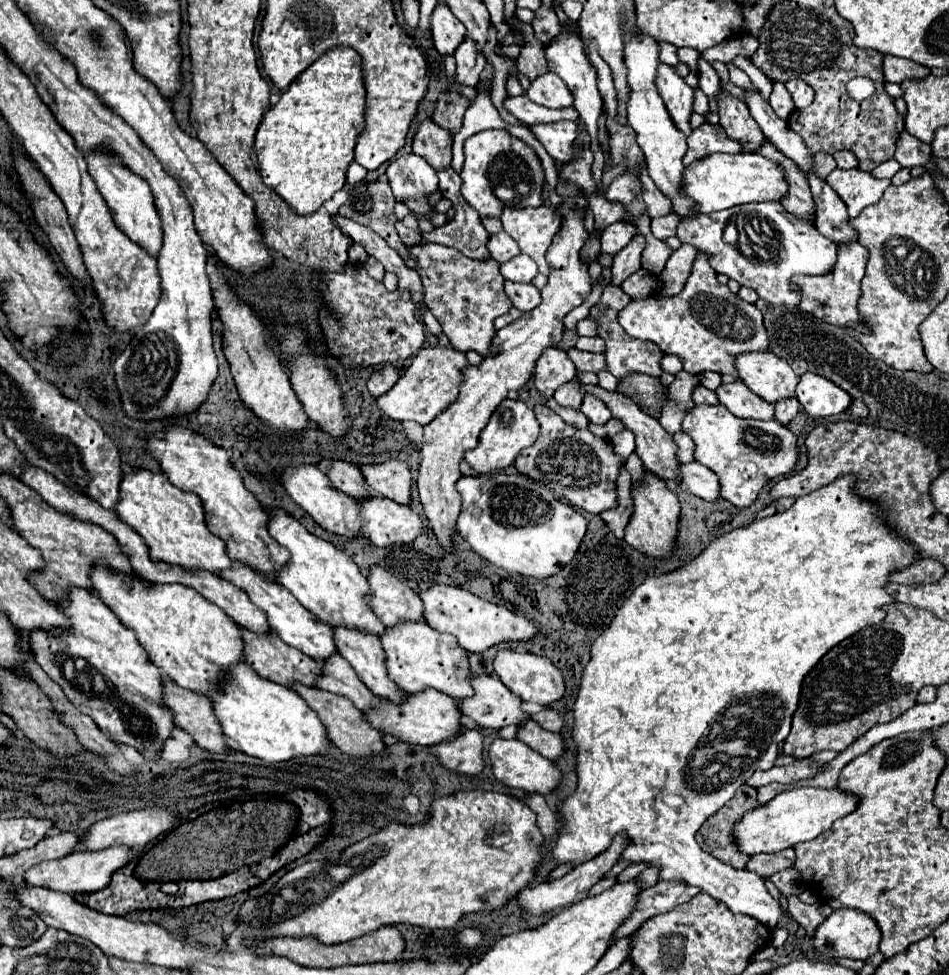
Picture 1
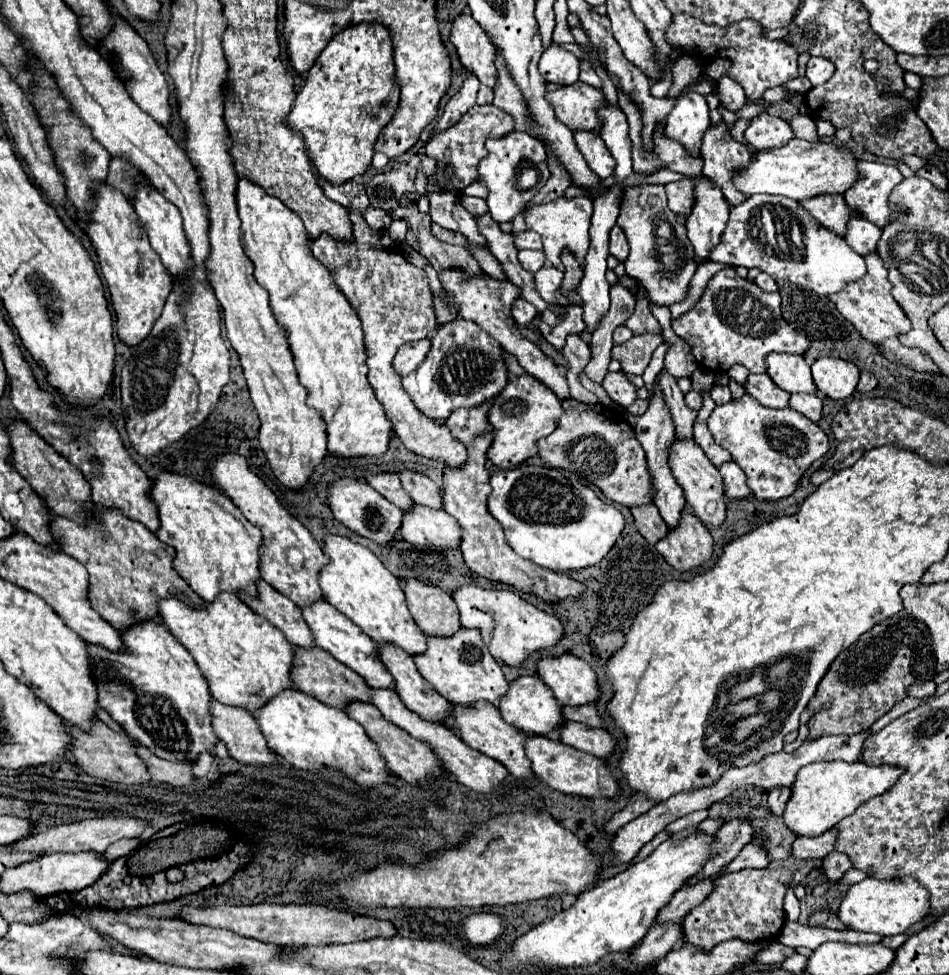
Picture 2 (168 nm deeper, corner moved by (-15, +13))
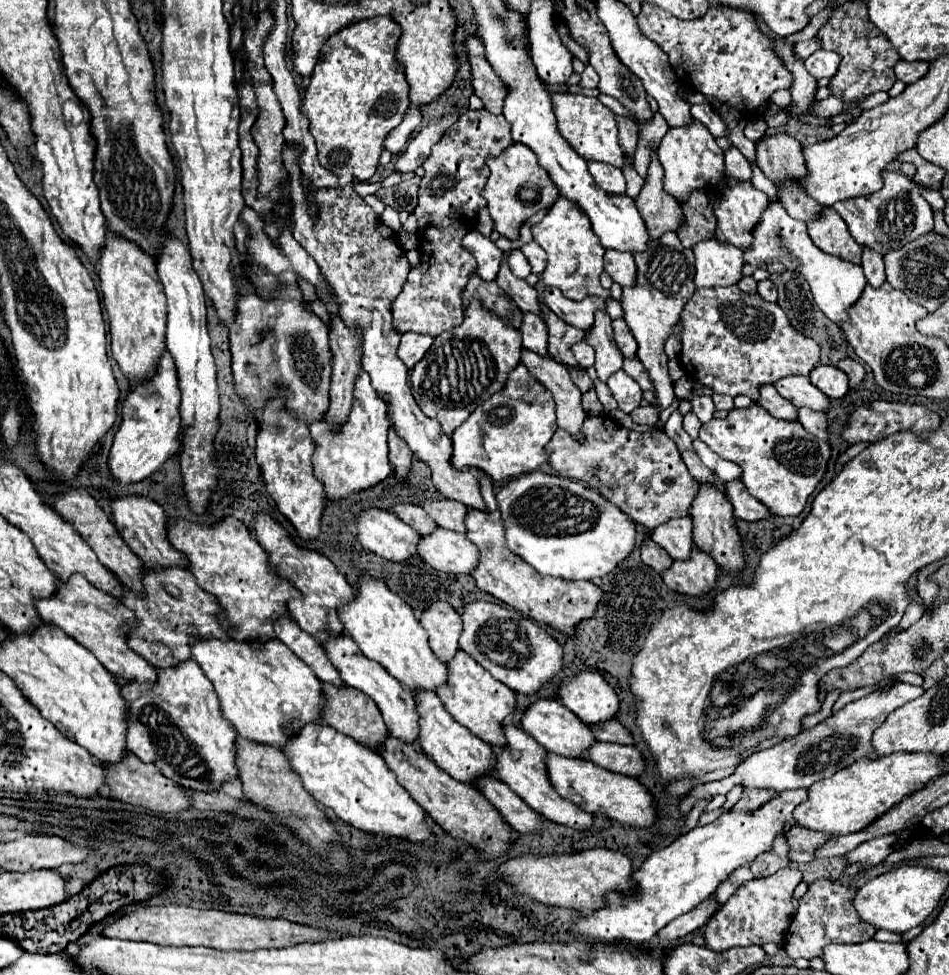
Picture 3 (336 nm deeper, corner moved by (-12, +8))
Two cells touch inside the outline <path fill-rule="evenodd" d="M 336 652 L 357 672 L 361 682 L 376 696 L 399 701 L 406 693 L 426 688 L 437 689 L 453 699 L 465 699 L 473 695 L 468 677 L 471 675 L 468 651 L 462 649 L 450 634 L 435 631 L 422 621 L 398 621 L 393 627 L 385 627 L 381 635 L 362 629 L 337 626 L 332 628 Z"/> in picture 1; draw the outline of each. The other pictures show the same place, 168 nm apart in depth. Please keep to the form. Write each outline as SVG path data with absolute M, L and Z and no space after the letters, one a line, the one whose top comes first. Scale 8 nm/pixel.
M407 620L385 627L385 632L378 637L384 651L386 673L402 692L415 693L432 688L456 700L473 695L468 683L471 675L468 651L462 649L453 635L435 631L422 621Z
M337 626L332 628L332 634L336 652L349 662L349 665L357 672L357 676L359 676L361 682L370 689L371 693L374 693L376 696L387 697L390 701L399 701L405 696L406 692L402 692L402 689L389 679L386 673L384 651L376 633L367 632L362 629Z

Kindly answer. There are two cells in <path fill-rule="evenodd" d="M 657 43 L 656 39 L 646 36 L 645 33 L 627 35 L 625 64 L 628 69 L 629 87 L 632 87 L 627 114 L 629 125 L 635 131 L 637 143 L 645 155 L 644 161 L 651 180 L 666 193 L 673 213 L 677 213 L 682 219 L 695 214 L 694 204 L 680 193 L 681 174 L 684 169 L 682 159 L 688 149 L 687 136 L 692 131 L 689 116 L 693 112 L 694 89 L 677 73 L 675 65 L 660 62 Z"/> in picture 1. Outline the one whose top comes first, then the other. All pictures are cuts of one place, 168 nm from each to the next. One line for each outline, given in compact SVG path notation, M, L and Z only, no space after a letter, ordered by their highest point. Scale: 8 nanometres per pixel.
M638 32L636 35L627 35L625 45L625 64L627 65L627 78L632 93L629 96L627 114L629 125L635 131L637 143L645 155L649 176L655 182L672 204L673 213L677 213L682 219L695 214L694 204L680 193L681 174L683 174L684 163L682 159L687 152L687 136L677 128L675 121L670 117L661 96L654 88L654 74L660 60L658 56L658 41L645 33Z
M661 62L657 67L657 73L654 74L654 88L657 89L677 128L689 136L692 131L689 116L693 112L694 89L689 87L684 77L677 73L675 65Z

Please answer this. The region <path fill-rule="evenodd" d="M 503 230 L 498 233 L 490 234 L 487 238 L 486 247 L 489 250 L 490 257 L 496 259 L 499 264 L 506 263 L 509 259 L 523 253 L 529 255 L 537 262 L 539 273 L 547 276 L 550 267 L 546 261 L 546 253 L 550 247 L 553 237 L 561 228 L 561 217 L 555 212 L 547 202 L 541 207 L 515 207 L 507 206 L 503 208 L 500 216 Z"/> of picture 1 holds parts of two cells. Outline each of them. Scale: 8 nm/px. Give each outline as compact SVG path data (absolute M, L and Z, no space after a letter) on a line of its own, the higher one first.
M547 202L541 207L503 208L500 216L503 230L516 241L521 253L537 262L539 273L547 276L550 267L546 253L561 228L561 217Z
M505 230L490 234L486 242L490 257L496 259L499 264L506 263L509 259L521 254L516 241L512 239Z

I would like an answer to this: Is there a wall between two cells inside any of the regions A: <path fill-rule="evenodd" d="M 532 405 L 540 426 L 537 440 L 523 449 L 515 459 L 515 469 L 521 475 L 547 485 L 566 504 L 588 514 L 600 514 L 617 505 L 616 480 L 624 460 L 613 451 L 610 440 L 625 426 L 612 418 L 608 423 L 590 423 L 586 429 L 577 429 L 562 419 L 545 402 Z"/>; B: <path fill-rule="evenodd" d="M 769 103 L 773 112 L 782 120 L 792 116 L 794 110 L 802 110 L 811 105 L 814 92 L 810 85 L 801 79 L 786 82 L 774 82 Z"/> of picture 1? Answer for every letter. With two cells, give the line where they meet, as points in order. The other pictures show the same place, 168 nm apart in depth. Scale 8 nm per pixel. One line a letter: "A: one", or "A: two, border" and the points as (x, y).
A: two, border (587, 430), (598, 436), (609, 440)
B: two, border (785, 82), (784, 87), (796, 109)

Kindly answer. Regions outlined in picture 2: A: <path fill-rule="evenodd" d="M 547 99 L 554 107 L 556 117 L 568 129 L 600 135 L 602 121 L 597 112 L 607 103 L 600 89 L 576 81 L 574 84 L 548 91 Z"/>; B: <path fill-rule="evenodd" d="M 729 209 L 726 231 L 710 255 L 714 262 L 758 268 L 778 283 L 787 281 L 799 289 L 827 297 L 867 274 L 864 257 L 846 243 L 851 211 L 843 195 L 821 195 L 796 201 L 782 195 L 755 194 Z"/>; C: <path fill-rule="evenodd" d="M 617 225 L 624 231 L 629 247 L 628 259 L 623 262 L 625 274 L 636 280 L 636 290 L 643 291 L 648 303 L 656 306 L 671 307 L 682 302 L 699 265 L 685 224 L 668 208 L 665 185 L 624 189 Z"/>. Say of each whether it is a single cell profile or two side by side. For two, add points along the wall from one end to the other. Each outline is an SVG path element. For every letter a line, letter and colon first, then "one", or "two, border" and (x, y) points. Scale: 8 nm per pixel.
A: one
B: two, border (801, 201), (800, 203), (803, 208), (818, 223), (844, 239)
C: one

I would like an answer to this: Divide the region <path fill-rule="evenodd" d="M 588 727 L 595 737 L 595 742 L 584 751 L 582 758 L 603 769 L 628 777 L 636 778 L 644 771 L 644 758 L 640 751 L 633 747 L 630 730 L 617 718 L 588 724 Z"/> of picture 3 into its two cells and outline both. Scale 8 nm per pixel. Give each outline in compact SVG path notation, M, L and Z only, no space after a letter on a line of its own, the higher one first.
M617 718L608 719L608 721L602 721L602 723L588 724L588 727L596 741L632 746L634 744L630 730L625 728Z
M596 741L584 751L582 758L596 763L603 769L627 775L639 776L644 770L644 758L632 745Z

